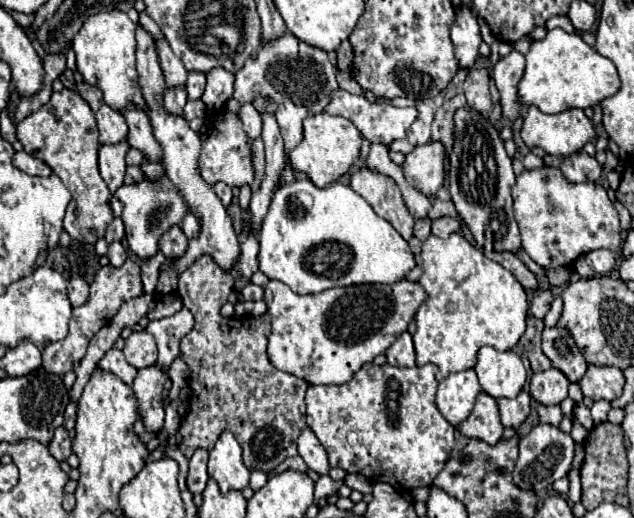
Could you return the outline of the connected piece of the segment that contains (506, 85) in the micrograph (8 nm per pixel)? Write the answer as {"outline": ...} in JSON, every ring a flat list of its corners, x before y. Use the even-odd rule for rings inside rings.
{"outline":[[512,50,494,66,494,82,500,90,502,114,508,120,516,120,522,114,522,106,516,100,516,86,524,74,524,54]]}

